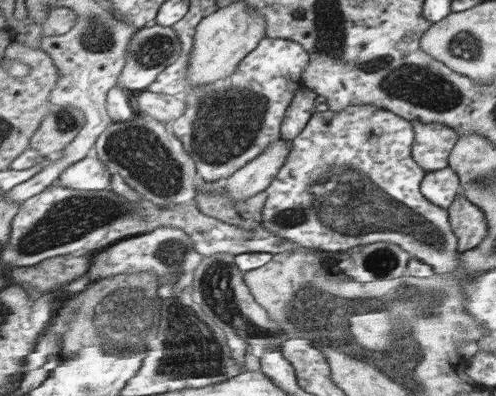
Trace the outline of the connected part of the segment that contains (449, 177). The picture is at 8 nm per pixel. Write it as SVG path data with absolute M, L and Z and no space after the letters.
M446 167L444 171L428 173L426 179L420 183L420 191L430 203L446 211L460 195L460 179L450 167Z

